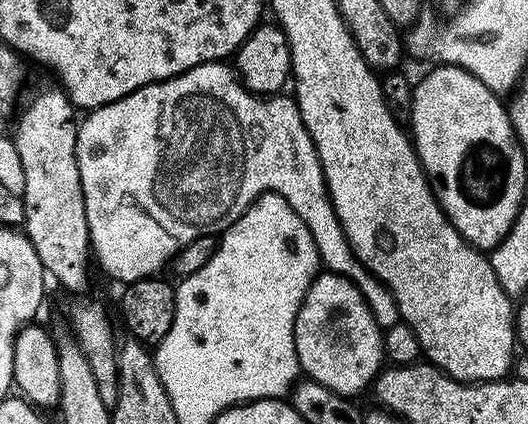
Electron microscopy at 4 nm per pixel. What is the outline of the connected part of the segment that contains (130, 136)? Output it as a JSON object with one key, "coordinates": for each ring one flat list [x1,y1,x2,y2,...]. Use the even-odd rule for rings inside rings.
{"coordinates":[[214,62,212,64,200,64,183,74,173,76,169,80,161,80,157,84,148,84,123,98,119,98,110,104,104,104,101,108,94,108,88,113,89,116,83,119,77,126,77,141,75,142,75,154,77,155,77,165,79,166,79,178,81,179,81,189,83,190,83,202,85,203,85,213,87,214,87,226,89,227,89,243,92,255,95,257,95,264,102,268,113,280,121,280,122,285,130,284,136,280,142,280,148,276,160,273,160,268,170,263,177,255,183,244,191,242,200,236,217,236,231,227,239,217,247,211,265,192,279,194,303,218,303,226,311,230,311,238,317,247,317,259,328,271,346,276,354,286,363,294,375,322,380,328,387,329,399,323,395,298,385,289,371,273,362,266,359,258,351,250,347,238,343,234,343,226,333,209,333,203,329,197,329,191,325,185,325,175,321,169,321,163,317,157,317,151,313,145,313,140,309,137,309,132,303,126,301,112,297,109,296,99,285,97,285,94,274,94,262,96,254,94,241,83,236,71,228,63],[221,180,237,180,237,188,229,188,226,192,221,192]]}

